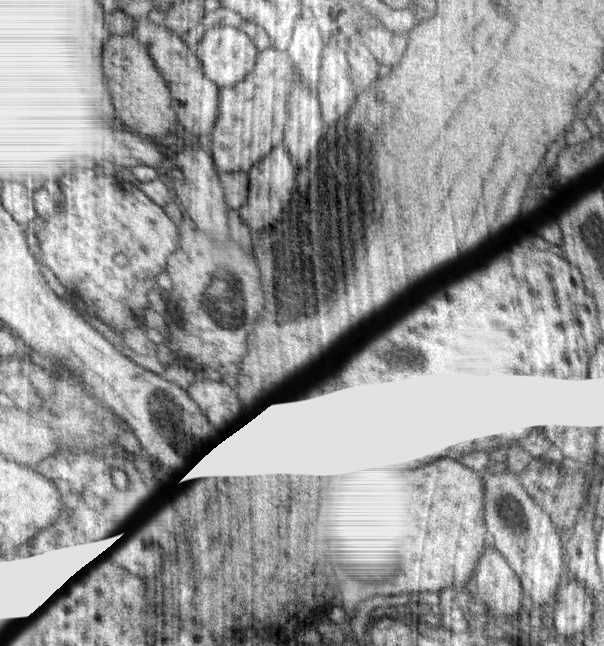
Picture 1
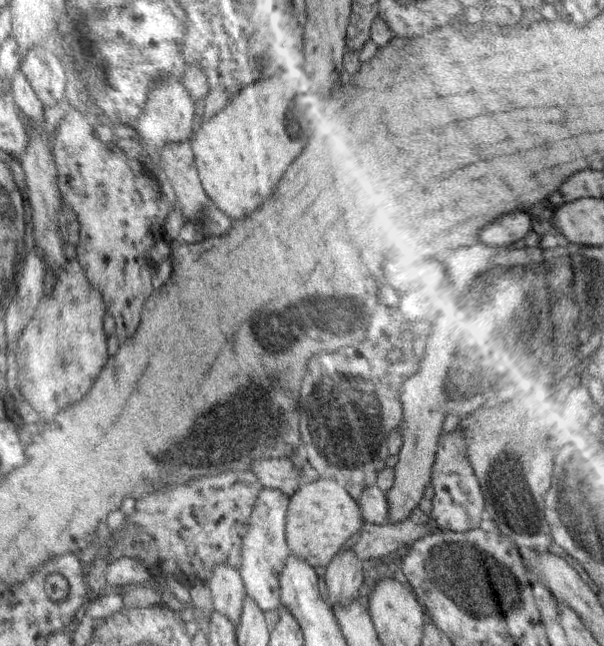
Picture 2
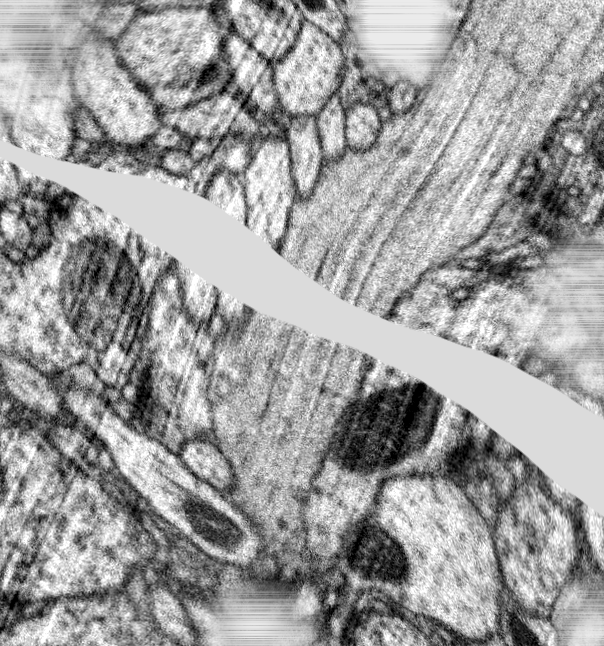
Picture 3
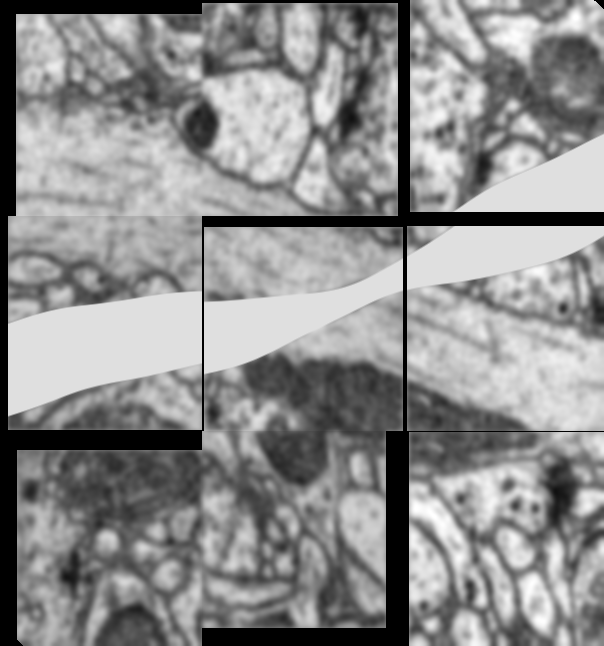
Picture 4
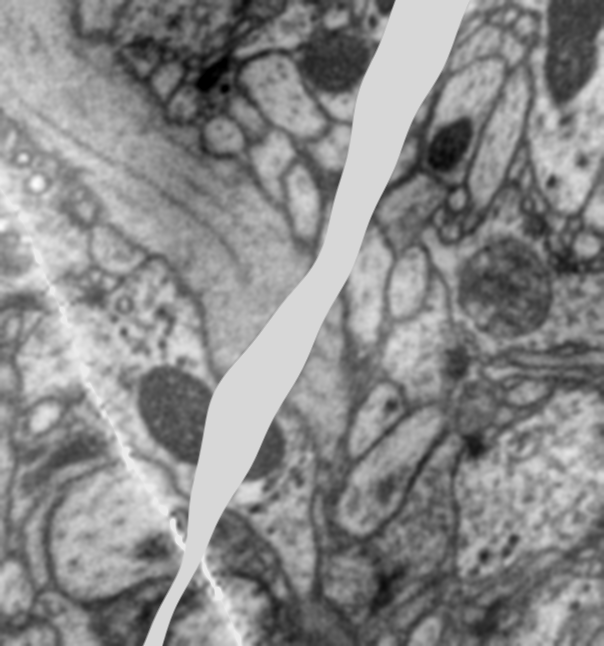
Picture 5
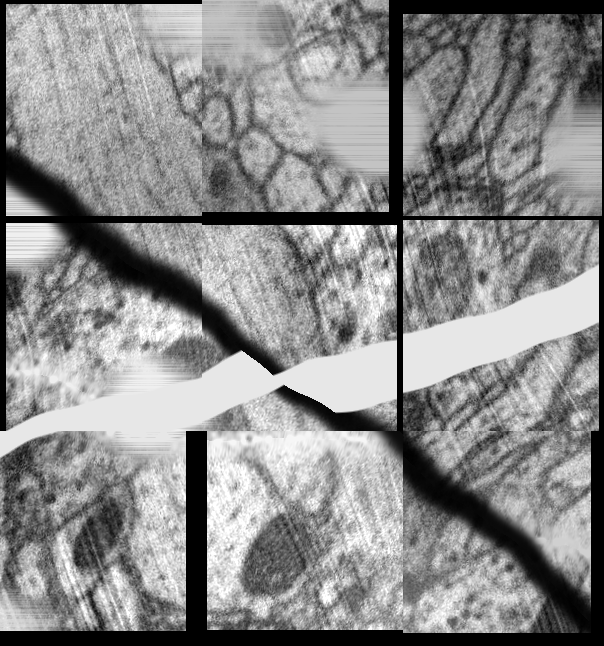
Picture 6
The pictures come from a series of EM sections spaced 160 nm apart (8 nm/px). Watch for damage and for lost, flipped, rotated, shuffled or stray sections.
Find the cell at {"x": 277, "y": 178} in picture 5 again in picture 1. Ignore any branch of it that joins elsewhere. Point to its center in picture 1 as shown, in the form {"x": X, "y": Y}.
{"x": 304, "y": 45}

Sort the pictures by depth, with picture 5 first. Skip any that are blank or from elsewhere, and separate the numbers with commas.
5, 3, 6, 1, 4, 2

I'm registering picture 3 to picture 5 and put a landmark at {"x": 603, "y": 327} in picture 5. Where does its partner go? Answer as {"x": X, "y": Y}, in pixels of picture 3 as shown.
{"x": 8, "y": 334}

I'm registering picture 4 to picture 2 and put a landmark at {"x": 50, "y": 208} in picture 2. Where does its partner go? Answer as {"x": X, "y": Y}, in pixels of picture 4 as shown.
{"x": 487, "y": 94}

